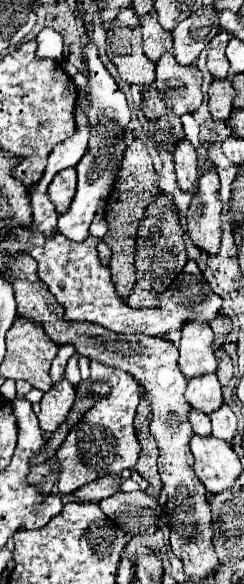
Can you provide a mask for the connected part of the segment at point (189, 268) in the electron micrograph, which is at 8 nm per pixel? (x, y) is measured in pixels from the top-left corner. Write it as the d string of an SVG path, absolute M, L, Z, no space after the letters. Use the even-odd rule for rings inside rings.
M23 229L29 239L19 251L27 251L39 263L39 279L47 283L55 299L65 307L65 317L75 321L91 321L103 325L115 333L143 333L143 335L165 335L173 329L181 329L189 321L213 321L219 315L223 299L211 291L203 279L197 263L187 261L183 271L177 275L173 285L157 295L157 307L131 309L123 299L117 297L109 269L93 261L97 257L97 237L87 237L81 243L73 243L61 233L53 239L41 235L37 229Z

